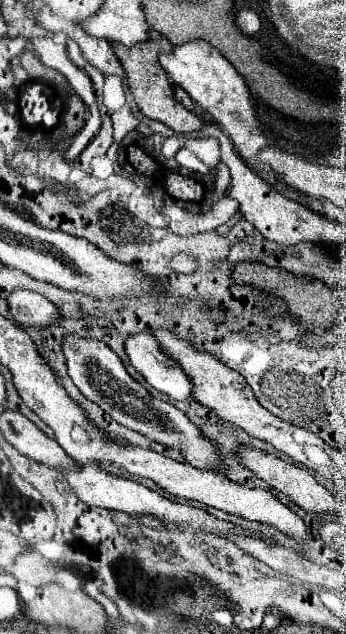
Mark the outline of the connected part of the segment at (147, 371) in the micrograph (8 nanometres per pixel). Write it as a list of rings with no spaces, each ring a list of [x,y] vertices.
[[[149,332],[129,334],[125,338],[125,354],[129,356],[131,366],[147,380],[149,386],[173,400],[191,398],[191,380],[187,374],[183,374],[179,364],[159,350],[159,342]]]

